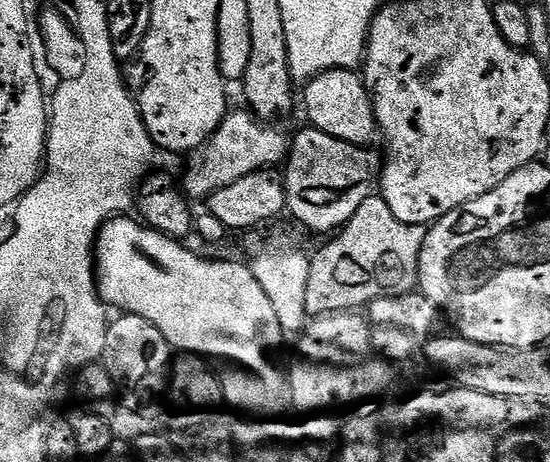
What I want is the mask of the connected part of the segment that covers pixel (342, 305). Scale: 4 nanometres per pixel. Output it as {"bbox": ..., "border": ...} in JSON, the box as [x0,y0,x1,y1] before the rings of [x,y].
{"bbox":[305,196,427,316],"border":[[[382,196],[367,198],[353,212],[353,216],[334,235],[332,242],[327,242],[316,254],[310,255],[309,284],[305,287],[305,304],[312,315],[319,316],[324,312],[351,310],[360,302],[366,303],[373,298],[390,294],[410,294],[419,285],[419,256],[421,244],[425,240],[427,230],[422,226],[405,224],[389,212],[389,204],[385,204]]]}

